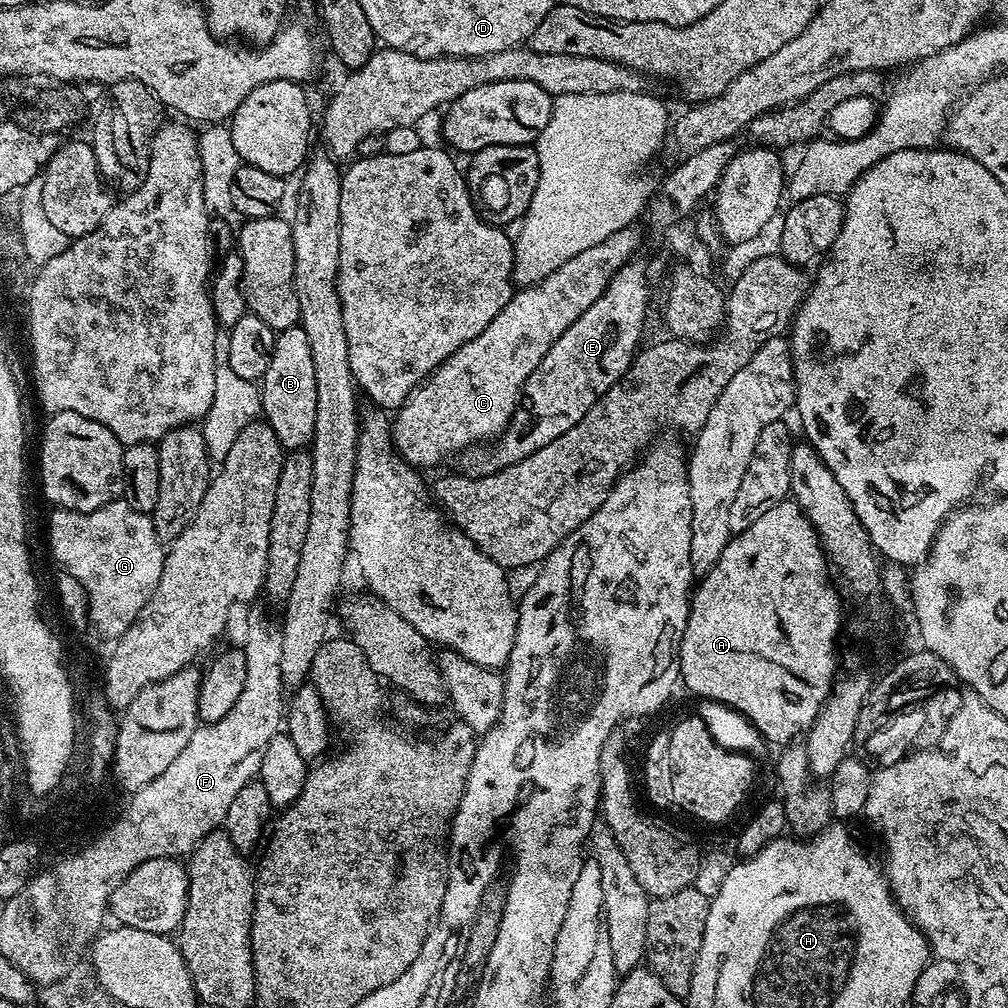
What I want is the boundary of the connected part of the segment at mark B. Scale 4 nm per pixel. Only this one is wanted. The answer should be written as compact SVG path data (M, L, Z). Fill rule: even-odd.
M297 326L276 333L274 354L270 354L270 366L266 366L266 374L258 387L263 419L274 430L280 445L285 450L307 449L312 443L318 414L318 386L314 358L310 358L310 342L306 342L303 328Z

